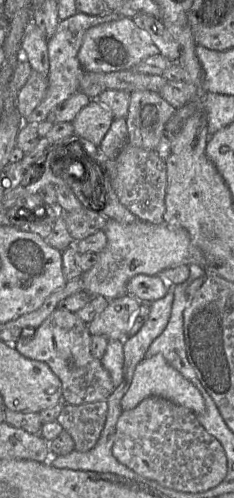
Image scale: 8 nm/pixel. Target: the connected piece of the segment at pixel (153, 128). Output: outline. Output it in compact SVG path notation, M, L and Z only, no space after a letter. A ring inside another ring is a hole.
M140 90L130 93L128 113L125 118L128 144L156 150L166 123L177 109L165 101L160 93Z

